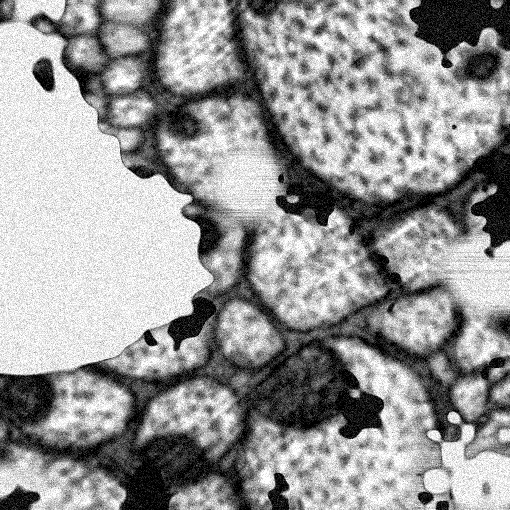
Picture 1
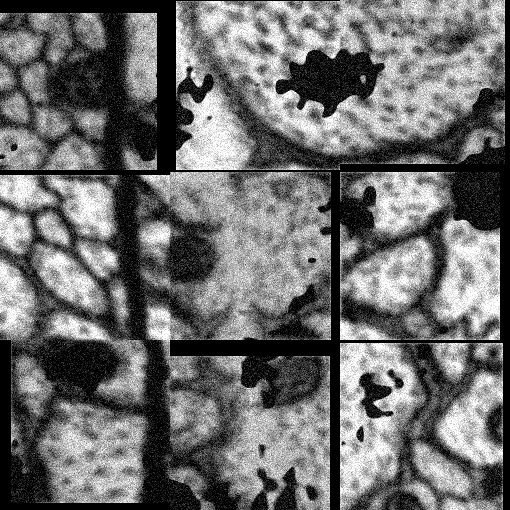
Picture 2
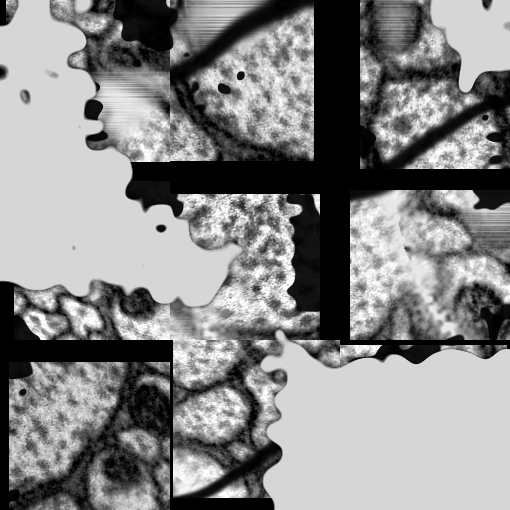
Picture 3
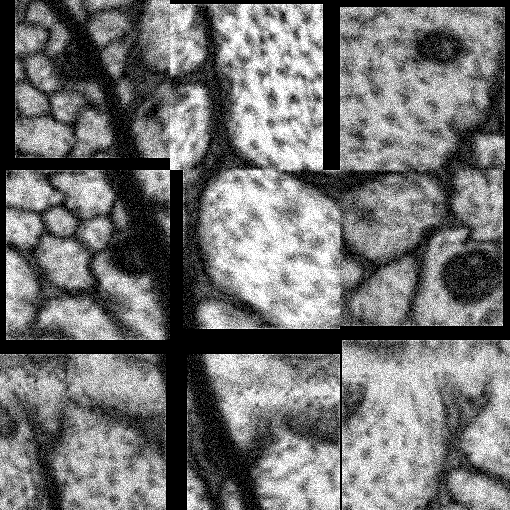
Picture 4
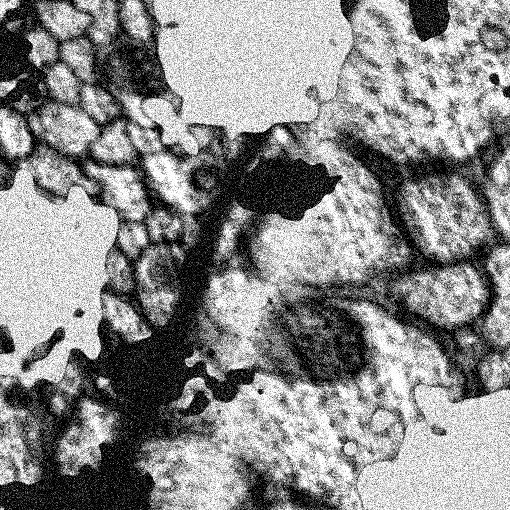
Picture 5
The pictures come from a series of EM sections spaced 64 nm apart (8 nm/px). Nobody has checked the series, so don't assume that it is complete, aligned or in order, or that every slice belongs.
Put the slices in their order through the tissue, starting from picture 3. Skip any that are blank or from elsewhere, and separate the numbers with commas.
3, 5, 2, 1, 4

